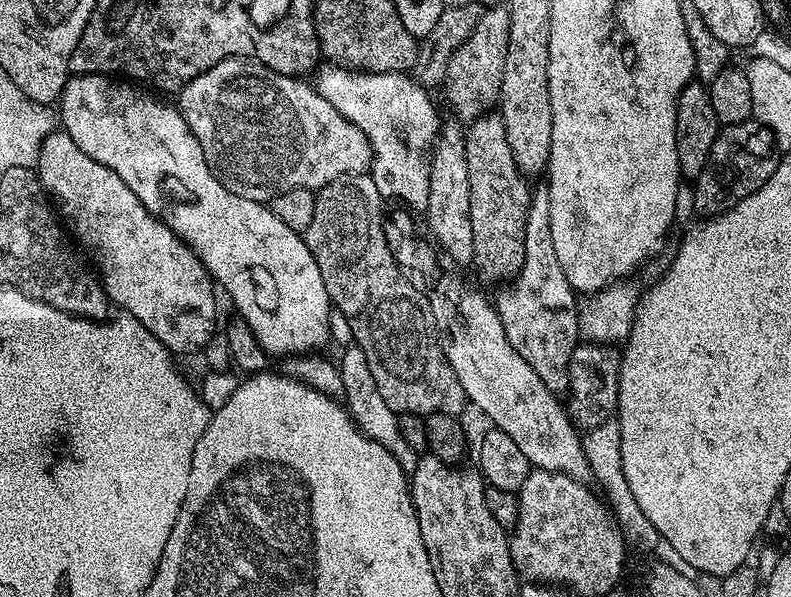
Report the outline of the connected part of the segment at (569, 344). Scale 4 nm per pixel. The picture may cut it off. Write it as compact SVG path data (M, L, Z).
M540 186L540 189L532 192L532 204L528 207L528 221L524 227L524 264L515 279L505 288L508 289L500 297L495 297L494 307L506 330L510 346L514 346L514 350L518 350L518 354L522 354L526 362L530 362L530 366L538 374L538 378L546 382L548 389L557 394L567 393L570 354L574 354L576 345L581 339L580 314L577 293L570 286L566 274L562 274L562 266L558 266L558 254L554 254L554 242L550 238L547 187Z

